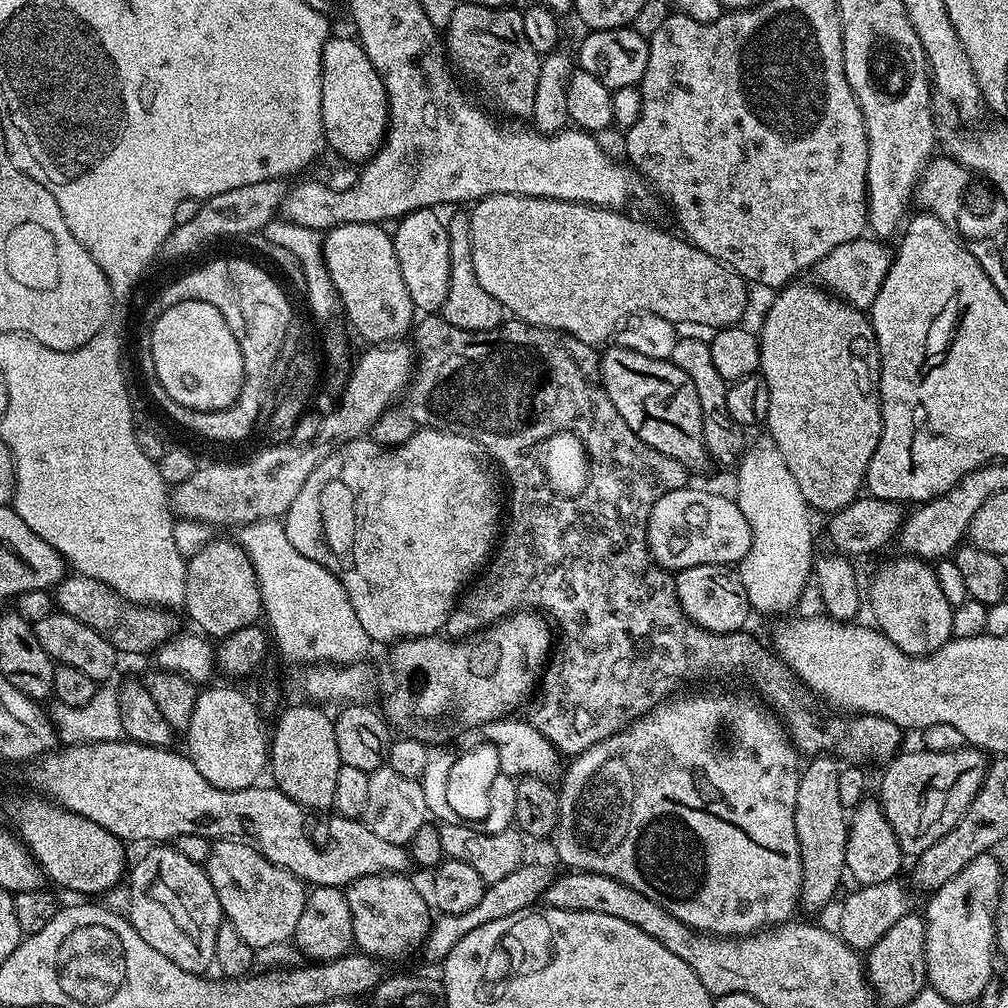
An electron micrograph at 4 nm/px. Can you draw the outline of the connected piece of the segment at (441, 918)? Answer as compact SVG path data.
M521 864L510 874L506 874L506 878L498 878L498 882L487 885L478 906L466 910L466 914L437 915L433 919L432 929L424 937L422 953L430 963L439 965L448 957L450 950L454 950L454 946L458 946L458 942L462 942L462 938L470 934L470 930L478 930L478 926L486 926L486 922L494 922L494 918L506 918L506 914L533 907L543 897L553 878L554 872L544 864Z

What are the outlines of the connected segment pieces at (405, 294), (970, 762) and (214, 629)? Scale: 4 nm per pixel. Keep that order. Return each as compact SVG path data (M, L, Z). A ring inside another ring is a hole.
M343 224L330 228L322 236L322 255L324 265L330 274L330 282L338 297L339 307L344 308L352 328L368 340L369 345L386 344L390 340L407 337L413 327L414 309L410 302L410 293L406 290L406 282L402 282L402 270L398 270L398 258L394 254L391 235L379 224Z
M965 746L949 752L920 752L901 751L887 761L884 777L880 780L878 799L894 836L898 838L898 846L905 857L915 858L930 850L942 834L946 834L966 814L970 802L980 793L984 786L984 774L989 767L990 760L981 749Z
M213 538L209 540L208 543L203 544L192 556L187 557L186 563L188 566L188 573L186 574L186 594L184 595L182 608L183 611L188 611L189 618L201 628L197 629L199 629L205 637L213 638L212 636L216 636L215 638L223 638L234 634L234 630L242 630L242 626L250 626L261 619L262 609L260 607L260 587L258 586L258 578L254 574L254 566L250 562L248 553L245 552L244 548L235 539L219 540L219 538Z

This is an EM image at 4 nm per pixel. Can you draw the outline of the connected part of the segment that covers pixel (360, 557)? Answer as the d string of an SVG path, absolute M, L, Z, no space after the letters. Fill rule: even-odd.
M421 428L406 443L395 446L377 444L371 438L351 440L349 444L336 448L334 454L318 462L318 466L314 466L314 474L306 478L302 490L298 490L298 498L294 498L290 510L282 517L284 533L286 538L290 538L290 546L298 550L298 554L326 566L326 570L330 570L330 574L334 574L334 578L342 582L350 598L350 606L354 606L354 614L358 614L358 622L362 622L362 630L366 630L369 641L395 642L412 640L415 636L435 636L448 621L448 615L456 607L458 597L465 591L466 585L489 559L502 528L502 496L500 500L500 488L496 485L496 476L491 467L493 465L484 449L472 437L438 428Z

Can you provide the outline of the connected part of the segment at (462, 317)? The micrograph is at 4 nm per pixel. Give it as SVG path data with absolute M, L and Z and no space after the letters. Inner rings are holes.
M464 210L453 212L456 213L446 220L450 238L450 291L446 294L446 302L441 306L439 315L450 322L450 326L458 326L458 330L489 332L504 323L506 313L494 294L486 294L482 282L478 282L478 274L474 274L472 222L469 213Z

